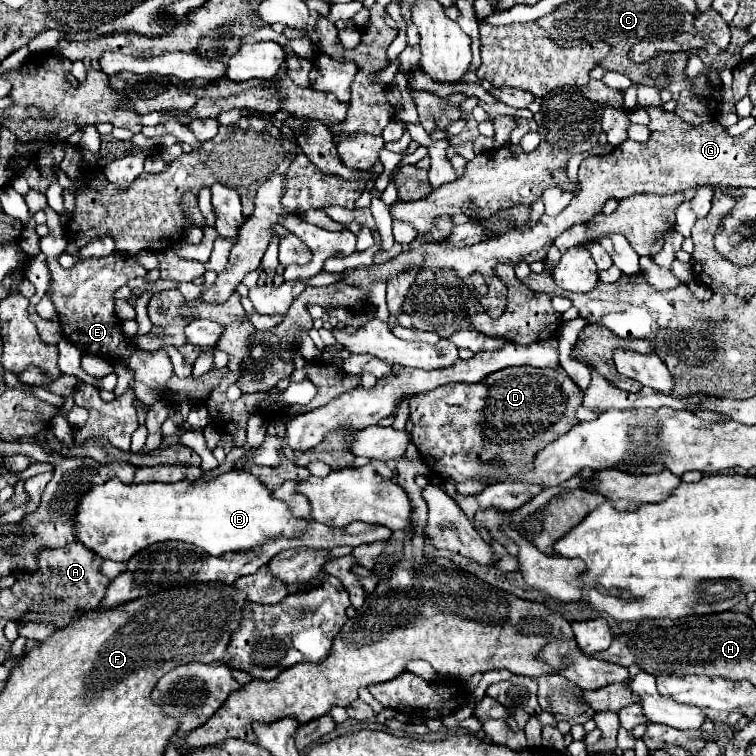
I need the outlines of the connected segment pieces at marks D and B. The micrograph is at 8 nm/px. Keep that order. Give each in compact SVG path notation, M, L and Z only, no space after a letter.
M510 367L510 369L502 369L498 373L492 373L484 381L474 383L474 385L470 385L470 383L448 383L448 385L440 385L438 389L434 389L434 391L422 395L422 397L412 397L410 399L410 421L414 423L412 443L418 447L422 459L428 463L428 467L432 471L436 471L444 481L452 481L454 487L456 487L456 491L460 495L478 495L478 493L484 491L484 487L490 485L490 475L486 475L486 471L482 467L484 463L502 461L502 463L508 465L508 475L518 475L520 471L530 469L538 451L542 451L548 443L552 443L562 433L568 433L574 427L574 411L576 411L578 405L582 405L582 397L584 397L584 391L568 377L566 371L560 371L560 369L538 369L538 367Z
M232 469L212 479L178 481L178 483L140 483L126 485L120 479L110 479L102 485L90 487L78 501L74 517L74 535L102 559L128 561L138 551L160 541L184 541L220 557L228 551L238 551L234 545L248 545L240 549L256 549L274 537L298 537L306 529L306 521L296 519L284 501L274 499L272 493L248 471Z

